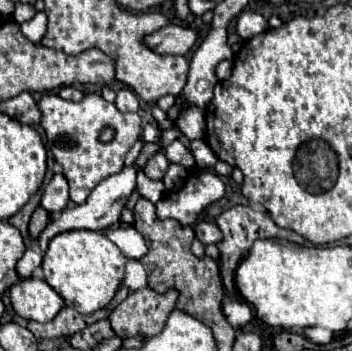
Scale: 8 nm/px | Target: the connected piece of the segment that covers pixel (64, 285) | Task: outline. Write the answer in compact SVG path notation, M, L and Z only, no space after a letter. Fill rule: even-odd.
M77 229L59 233L49 241L41 267L45 281L65 299L65 303L87 315L105 307L113 299L117 287L123 281L125 263L127 257L123 257L121 249L101 231Z

